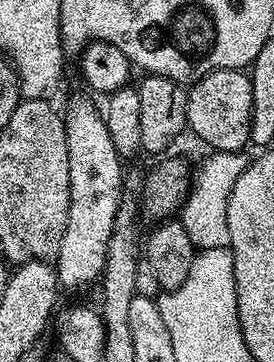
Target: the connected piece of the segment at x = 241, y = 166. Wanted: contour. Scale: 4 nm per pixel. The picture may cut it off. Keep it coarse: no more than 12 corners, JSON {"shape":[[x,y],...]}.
{"shape":[[211,151],[180,221],[199,251],[229,247],[226,210],[250,156]]}

